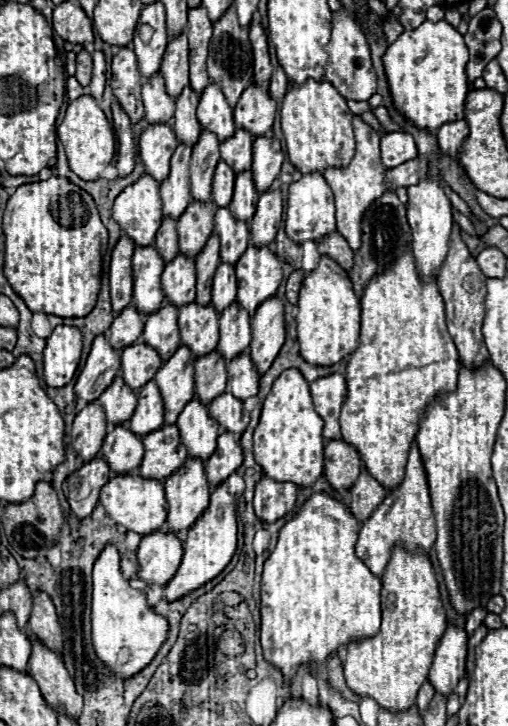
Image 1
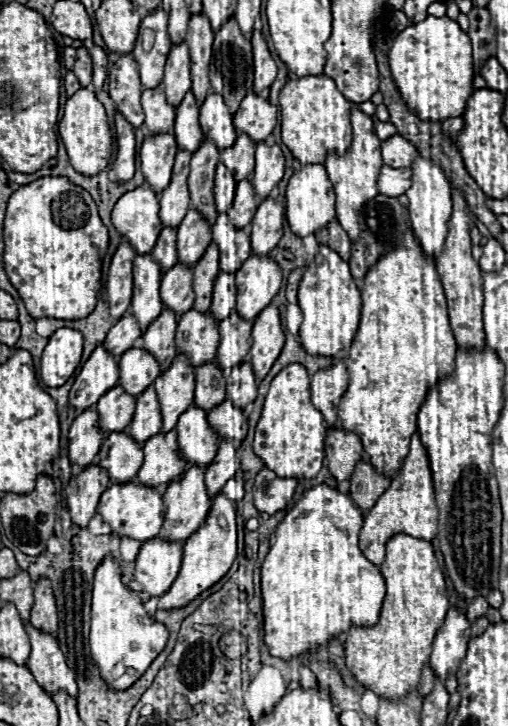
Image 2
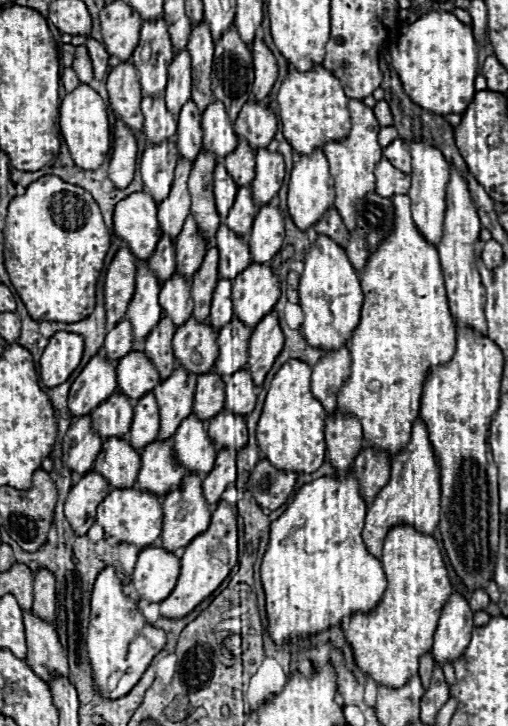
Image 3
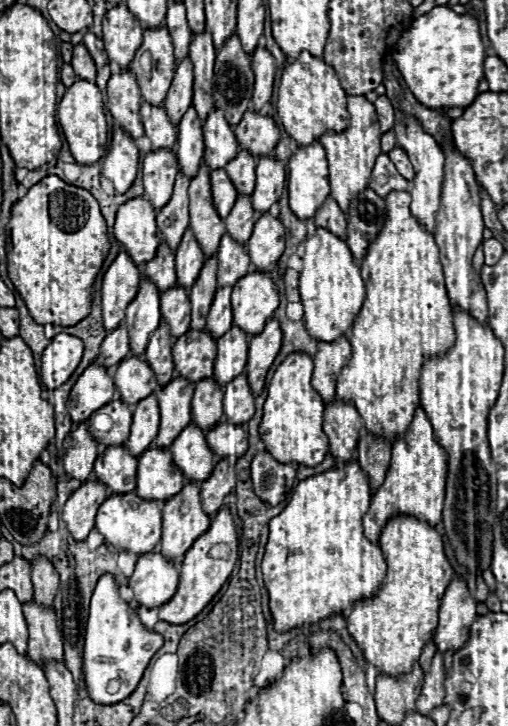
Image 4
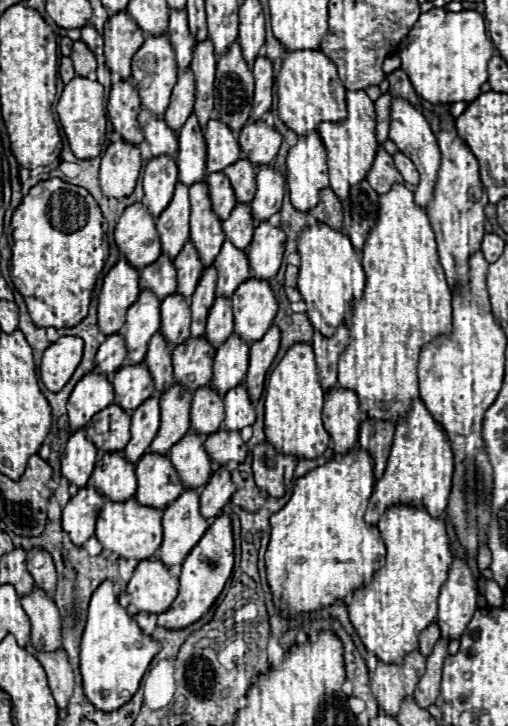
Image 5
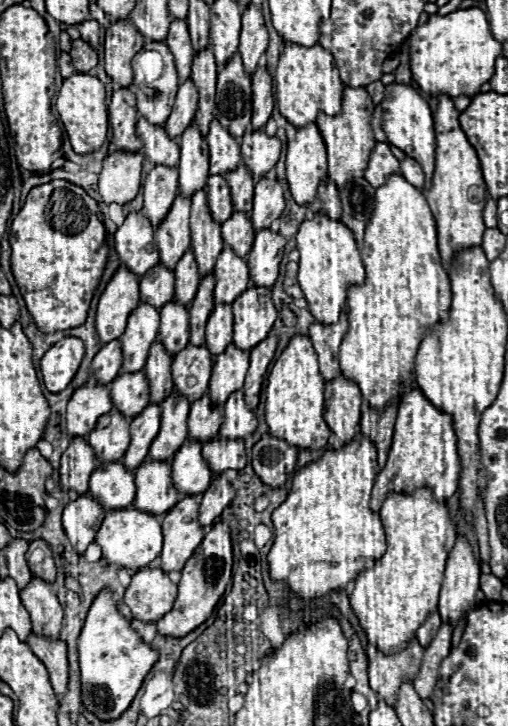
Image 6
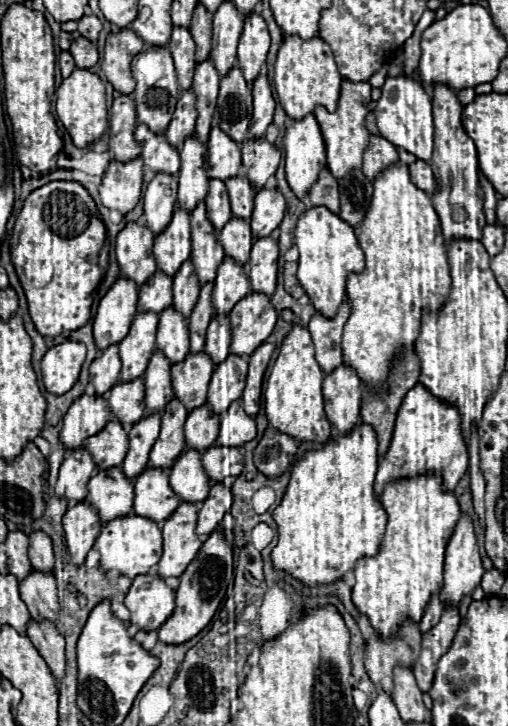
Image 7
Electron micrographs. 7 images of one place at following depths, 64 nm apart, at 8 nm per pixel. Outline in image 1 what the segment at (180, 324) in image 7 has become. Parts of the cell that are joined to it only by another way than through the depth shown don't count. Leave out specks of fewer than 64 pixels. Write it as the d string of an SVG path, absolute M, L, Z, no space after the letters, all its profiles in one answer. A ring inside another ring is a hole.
M178 254L162 272L164 298L172 306L186 306L196 298L196 270L194 260Z

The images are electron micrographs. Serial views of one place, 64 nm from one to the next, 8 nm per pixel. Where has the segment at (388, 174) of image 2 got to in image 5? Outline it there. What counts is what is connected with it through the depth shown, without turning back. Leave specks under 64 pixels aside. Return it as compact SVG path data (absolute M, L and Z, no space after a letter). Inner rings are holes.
M380 146L380 150L376 152L374 164L372 164L366 180L378 194L388 192L394 182L404 182L402 176L398 174L398 168L394 166L394 158L384 150L384 146Z

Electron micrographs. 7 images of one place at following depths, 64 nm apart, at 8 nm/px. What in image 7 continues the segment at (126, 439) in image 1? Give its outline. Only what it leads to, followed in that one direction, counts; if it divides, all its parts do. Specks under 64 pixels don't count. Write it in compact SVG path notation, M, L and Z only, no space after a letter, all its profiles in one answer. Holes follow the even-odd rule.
M120 468L98 472L88 482L86 502L96 510L102 526L132 514L132 500L134 484L122 474Z

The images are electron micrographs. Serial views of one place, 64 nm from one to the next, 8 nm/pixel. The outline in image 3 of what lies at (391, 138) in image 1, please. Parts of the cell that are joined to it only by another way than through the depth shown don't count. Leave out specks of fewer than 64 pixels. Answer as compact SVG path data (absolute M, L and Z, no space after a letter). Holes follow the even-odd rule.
M396 138L390 146L384 148L384 156L404 174L412 174L412 166L410 166L410 152L408 152L408 146Z

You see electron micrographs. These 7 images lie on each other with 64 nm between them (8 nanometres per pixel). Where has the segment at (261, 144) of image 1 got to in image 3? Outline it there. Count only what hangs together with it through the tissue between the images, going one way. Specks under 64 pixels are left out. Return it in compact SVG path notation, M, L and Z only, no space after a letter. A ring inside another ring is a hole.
M256 152L256 178L252 182L252 196L256 206L266 206L278 194L284 182L284 158L278 152Z

